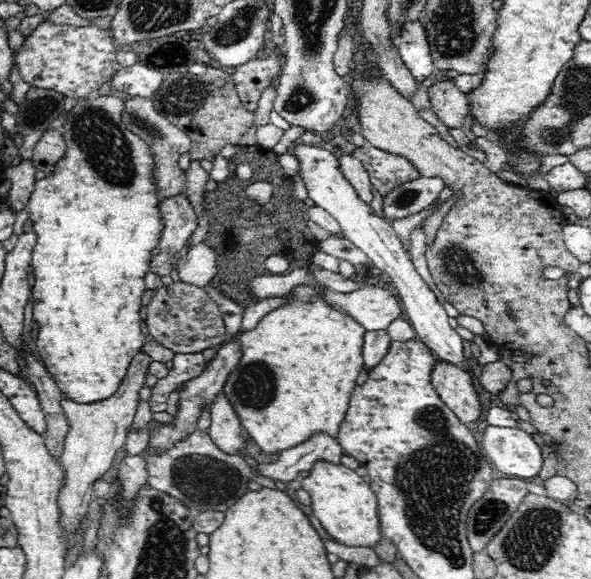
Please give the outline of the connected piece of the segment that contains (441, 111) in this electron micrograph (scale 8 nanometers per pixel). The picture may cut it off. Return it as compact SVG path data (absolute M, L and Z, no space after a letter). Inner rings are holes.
M453 80L437 81L429 88L430 104L438 119L448 128L460 128L469 114L469 99Z

